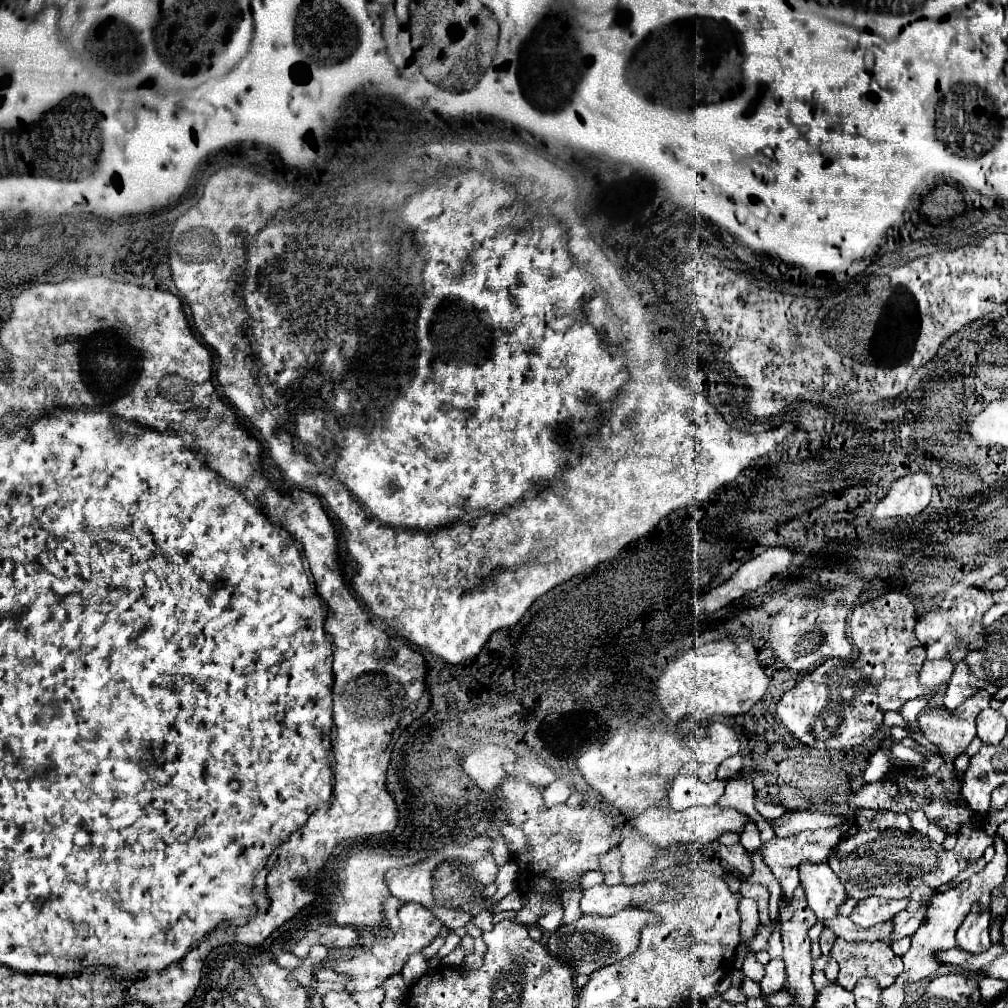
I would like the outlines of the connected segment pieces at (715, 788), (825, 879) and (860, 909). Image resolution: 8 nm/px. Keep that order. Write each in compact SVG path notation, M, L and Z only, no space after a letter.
M679 776L673 782L673 788L669 792L669 806L673 810L685 810L697 804L713 806L723 796L725 782L713 780L709 784L703 784L695 776Z
M803 862L799 874L807 892L807 902L813 908L817 920L821 924L825 924L825 920L835 920L837 908L845 904L847 894L829 864Z
M865 898L859 900L859 904L855 906L855 910L851 912L851 920L861 926L861 928L869 928L873 924L881 924L885 920L894 917L901 910L904 910L909 903L909 898L901 900L887 898Z

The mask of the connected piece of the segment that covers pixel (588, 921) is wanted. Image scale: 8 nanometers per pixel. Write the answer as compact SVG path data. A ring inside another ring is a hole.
M639 908L623 910L615 916L581 916L573 924L561 924L549 936L547 946L557 960L571 966L577 974L591 974L637 952L641 928L649 924L657 924L657 916L653 916L653 912L645 912Z

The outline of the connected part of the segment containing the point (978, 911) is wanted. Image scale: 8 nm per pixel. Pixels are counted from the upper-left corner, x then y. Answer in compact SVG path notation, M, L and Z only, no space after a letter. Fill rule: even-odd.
M973 904L973 906L975 910L967 914L967 918L957 930L957 946L961 950L979 954L991 946L991 940L989 940L991 912L989 908L981 908L979 904Z

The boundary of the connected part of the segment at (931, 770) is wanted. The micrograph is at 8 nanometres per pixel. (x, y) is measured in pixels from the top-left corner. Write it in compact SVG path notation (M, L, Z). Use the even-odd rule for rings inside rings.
M919 744L918 748L916 749L916 752L921 754L925 758L923 767L929 775L936 773L940 768L940 765L942 765L943 763L942 757L933 754L923 745Z

